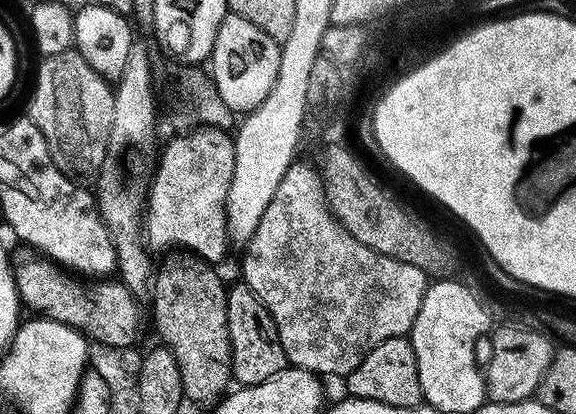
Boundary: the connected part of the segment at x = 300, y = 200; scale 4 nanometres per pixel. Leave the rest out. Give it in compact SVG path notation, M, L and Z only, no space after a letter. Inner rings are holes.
M293 162L286 170L278 190L274 190L274 198L270 198L270 206L266 206L266 214L262 214L262 222L258 222L258 230L246 248L242 280L266 306L276 327L276 339L291 367L310 370L321 378L344 378L378 342L411 333L430 280L424 277L425 269L399 264L355 240L328 208L321 173L300 163Z

